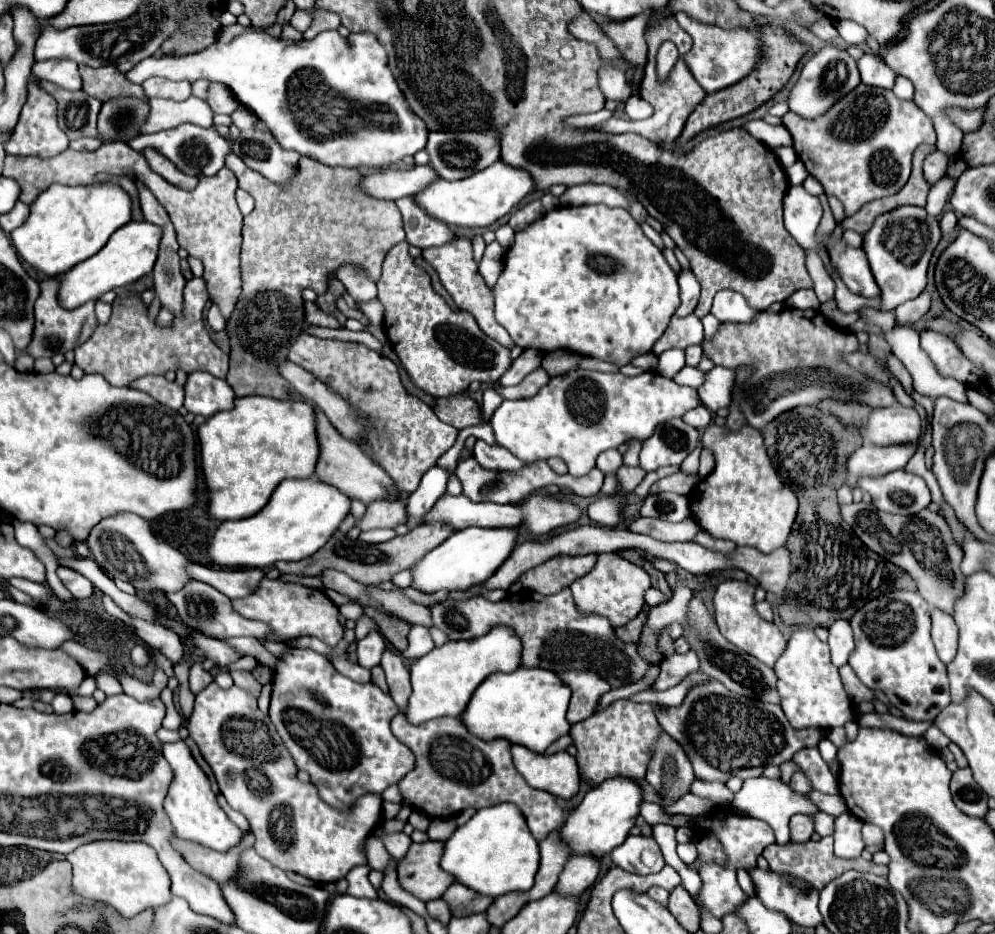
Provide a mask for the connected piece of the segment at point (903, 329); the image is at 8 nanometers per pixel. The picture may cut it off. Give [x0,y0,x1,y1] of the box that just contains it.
[882,324,968,404]

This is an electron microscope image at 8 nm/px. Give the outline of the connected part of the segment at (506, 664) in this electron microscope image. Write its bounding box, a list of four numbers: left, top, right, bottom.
[406,626,522,724]

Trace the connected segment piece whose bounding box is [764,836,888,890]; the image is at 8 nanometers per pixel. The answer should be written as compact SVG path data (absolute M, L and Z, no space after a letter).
M824 836L818 842L808 840L802 844L770 844L764 850L764 856L770 864L770 868L778 874L794 874L796 878L802 878L806 882L810 882L814 888L822 890L826 886L826 882L832 882L834 878L838 878L840 874L844 874L846 870L862 870L862 872L874 872L878 876L886 876L888 874L888 866L878 866L872 860L864 860L864 858L852 858L852 860L844 860L844 858L836 858L834 850L832 850L832 838Z

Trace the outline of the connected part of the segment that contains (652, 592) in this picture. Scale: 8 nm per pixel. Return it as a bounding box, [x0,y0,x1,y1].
[644,587,667,607]

